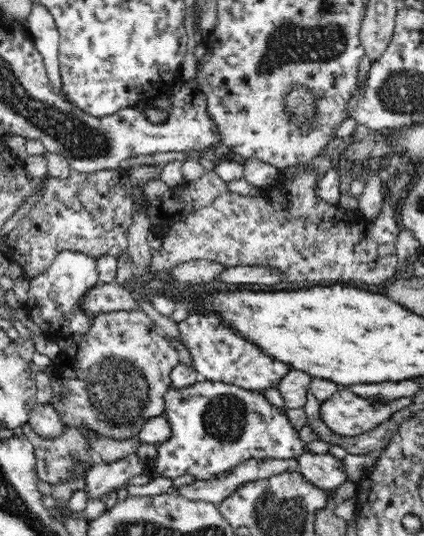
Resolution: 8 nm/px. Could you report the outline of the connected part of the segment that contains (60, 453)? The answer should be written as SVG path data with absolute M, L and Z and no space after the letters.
M28 423L21 426L23 436L25 436L32 444L34 453L36 454L36 472L38 480L47 482L51 486L62 482L69 482L74 478L79 478L87 466L96 465L98 458L89 449L89 443L85 440L85 436L75 428L75 426L67 426L64 430L53 439L45 439L36 434Z

